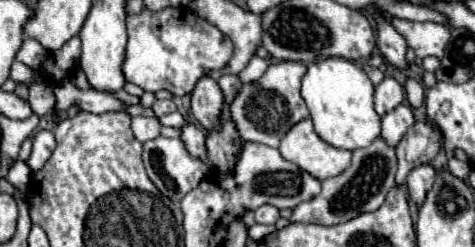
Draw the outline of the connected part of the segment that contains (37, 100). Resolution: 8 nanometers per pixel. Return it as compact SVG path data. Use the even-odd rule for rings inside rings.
M32 84L30 86L30 96L28 102L32 106L32 110L38 116L44 116L46 112L50 112L54 108L54 94L52 88L48 84Z

